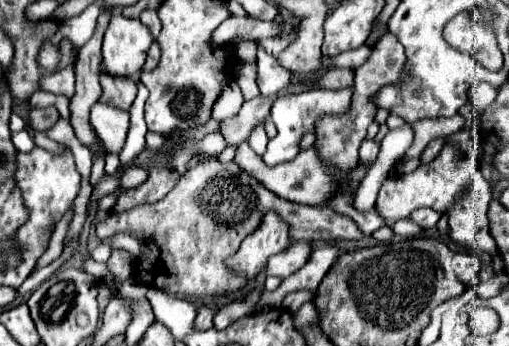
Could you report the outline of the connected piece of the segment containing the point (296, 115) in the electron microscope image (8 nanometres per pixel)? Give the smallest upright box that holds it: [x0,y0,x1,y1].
[263,87,353,165]

